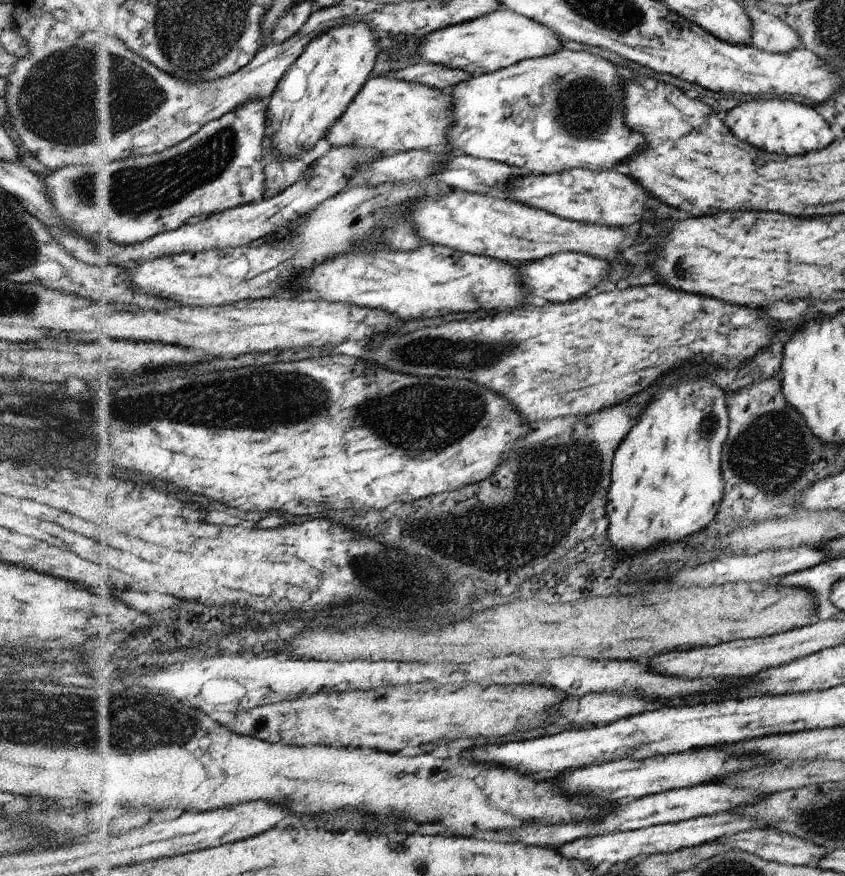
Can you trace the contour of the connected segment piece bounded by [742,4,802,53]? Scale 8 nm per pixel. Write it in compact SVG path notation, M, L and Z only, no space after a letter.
M742 5L745 14L752 24L751 45L764 49L765 52L783 53L802 48L801 40L788 24L769 12L761 12L761 8Z

